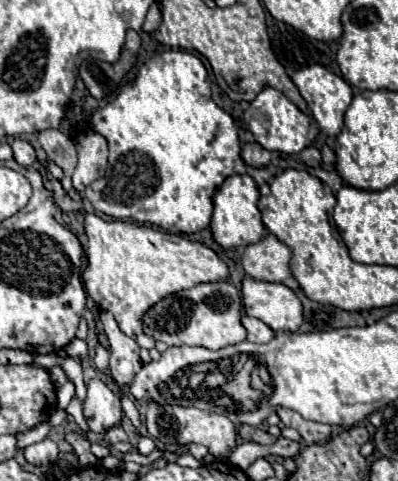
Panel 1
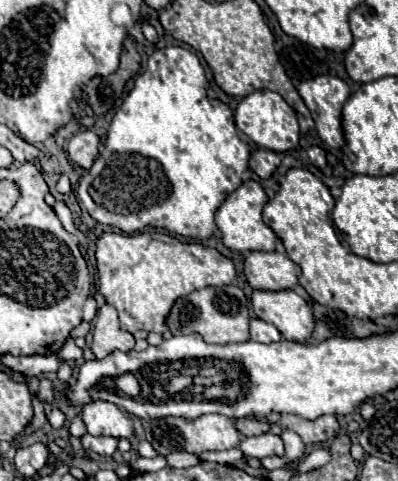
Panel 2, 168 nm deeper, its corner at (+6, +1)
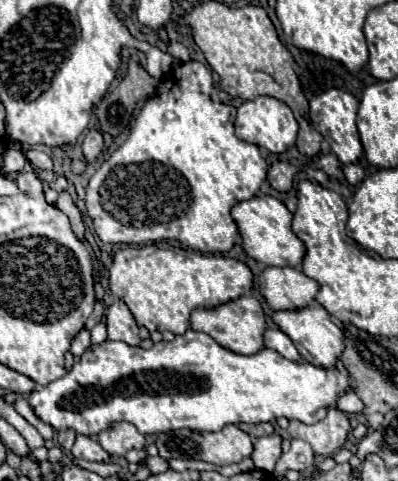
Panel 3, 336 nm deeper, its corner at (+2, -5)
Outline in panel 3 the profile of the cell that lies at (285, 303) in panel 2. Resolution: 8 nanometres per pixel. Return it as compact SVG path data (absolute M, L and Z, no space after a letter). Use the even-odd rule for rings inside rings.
M306 306L300 310L282 310L274 312L274 322L280 326L282 332L286 332L292 342L296 344L302 358L314 366L320 368L336 368L342 352L344 352L344 330L336 326L330 318L330 314L322 306Z

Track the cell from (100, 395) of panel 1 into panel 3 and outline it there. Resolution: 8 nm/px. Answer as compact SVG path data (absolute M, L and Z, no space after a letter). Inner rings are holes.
M128 422L114 424L110 430L104 430L98 434L100 446L110 456L126 456L128 450L140 450L146 444L146 438Z

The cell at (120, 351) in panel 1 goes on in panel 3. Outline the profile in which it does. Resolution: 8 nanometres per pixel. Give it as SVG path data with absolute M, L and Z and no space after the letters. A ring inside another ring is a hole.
M116 300L106 310L106 326L108 326L108 340L122 340L130 346L140 344L136 320L122 300Z

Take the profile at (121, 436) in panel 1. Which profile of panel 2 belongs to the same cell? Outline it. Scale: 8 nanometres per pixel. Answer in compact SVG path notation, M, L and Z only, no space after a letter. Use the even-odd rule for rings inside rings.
M86 434L80 442L82 442L82 448L86 452L94 452L98 456L112 456L116 446L118 446L118 440L112 436L90 436L90 434Z

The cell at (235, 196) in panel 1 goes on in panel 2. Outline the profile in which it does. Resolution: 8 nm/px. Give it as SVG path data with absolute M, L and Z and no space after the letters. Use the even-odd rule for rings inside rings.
M254 180L244 182L234 192L226 196L222 206L216 212L216 226L222 232L222 242L230 250L246 252L246 250L276 250L278 238L276 234L262 222L262 206L266 204L268 196L264 194L262 186Z

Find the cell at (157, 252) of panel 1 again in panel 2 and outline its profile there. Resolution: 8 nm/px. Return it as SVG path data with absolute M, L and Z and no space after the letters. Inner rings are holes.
M102 232L96 240L96 262L98 262L98 290L104 296L104 300L118 310L120 328L134 334L136 330L148 330L148 332L164 332L164 318L168 316L168 310L172 308L172 302L182 296L190 294L204 286L226 286L236 280L236 268L234 262L224 258L218 250L202 246L198 242L182 242L172 236L164 236L164 240L158 240L156 234L150 232Z

